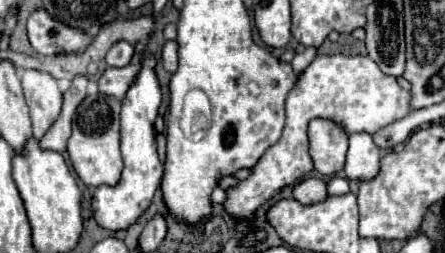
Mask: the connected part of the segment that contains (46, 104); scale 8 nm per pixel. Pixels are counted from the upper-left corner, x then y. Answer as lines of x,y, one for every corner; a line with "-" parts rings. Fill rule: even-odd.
23,70
23,94
33,122
33,138
41,140
61,112
63,96
51,74
41,70

